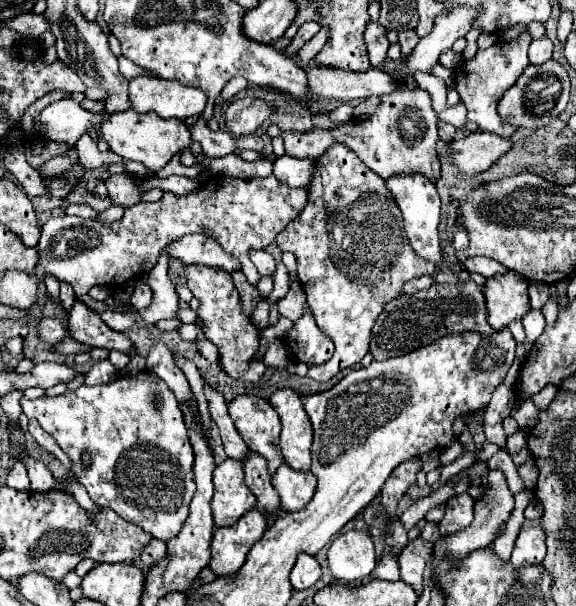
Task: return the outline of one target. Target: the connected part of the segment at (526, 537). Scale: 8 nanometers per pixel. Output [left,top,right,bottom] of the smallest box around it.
[510,521,546,567]

